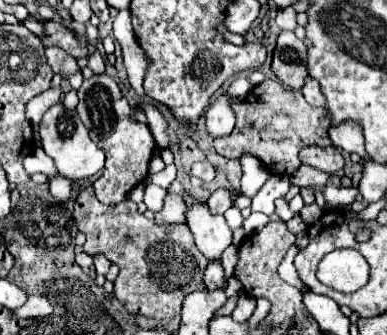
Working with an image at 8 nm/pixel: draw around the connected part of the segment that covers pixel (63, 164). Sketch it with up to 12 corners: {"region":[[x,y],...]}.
{"region":[[53,105],[39,123],[59,175],[95,175],[103,151],[75,111]]}

